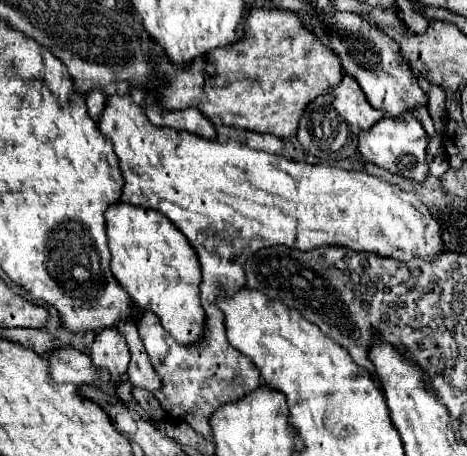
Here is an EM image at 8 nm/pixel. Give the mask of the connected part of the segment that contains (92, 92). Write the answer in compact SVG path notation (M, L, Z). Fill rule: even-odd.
M90 88L86 94L86 106L90 117L98 123L100 112L104 109L106 94L102 94L100 88Z

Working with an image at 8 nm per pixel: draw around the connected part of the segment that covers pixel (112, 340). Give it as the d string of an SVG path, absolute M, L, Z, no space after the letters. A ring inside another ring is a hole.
M102 328L90 348L90 358L96 368L108 368L112 378L118 380L128 368L130 350L118 328Z

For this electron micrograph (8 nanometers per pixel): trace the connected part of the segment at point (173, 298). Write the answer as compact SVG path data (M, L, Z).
M118 202L106 210L106 234L110 242L110 268L118 284L130 294L130 298L136 302L142 310L152 310L162 320L162 326L180 342L180 344L194 344L198 336L202 336L202 320L204 312L198 300L198 286L200 286L200 264L196 258L196 252L190 248L186 236L178 232L166 216L160 212L148 210L148 208L134 208L132 204Z

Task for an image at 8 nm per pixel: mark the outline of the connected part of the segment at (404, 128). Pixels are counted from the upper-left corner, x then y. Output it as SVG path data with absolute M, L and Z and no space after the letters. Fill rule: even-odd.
M404 112L400 116L384 116L370 132L362 132L358 150L362 158L370 164L378 164L392 174L410 178L414 182L422 182L428 176L428 162L426 162L426 144L428 136L412 112Z

